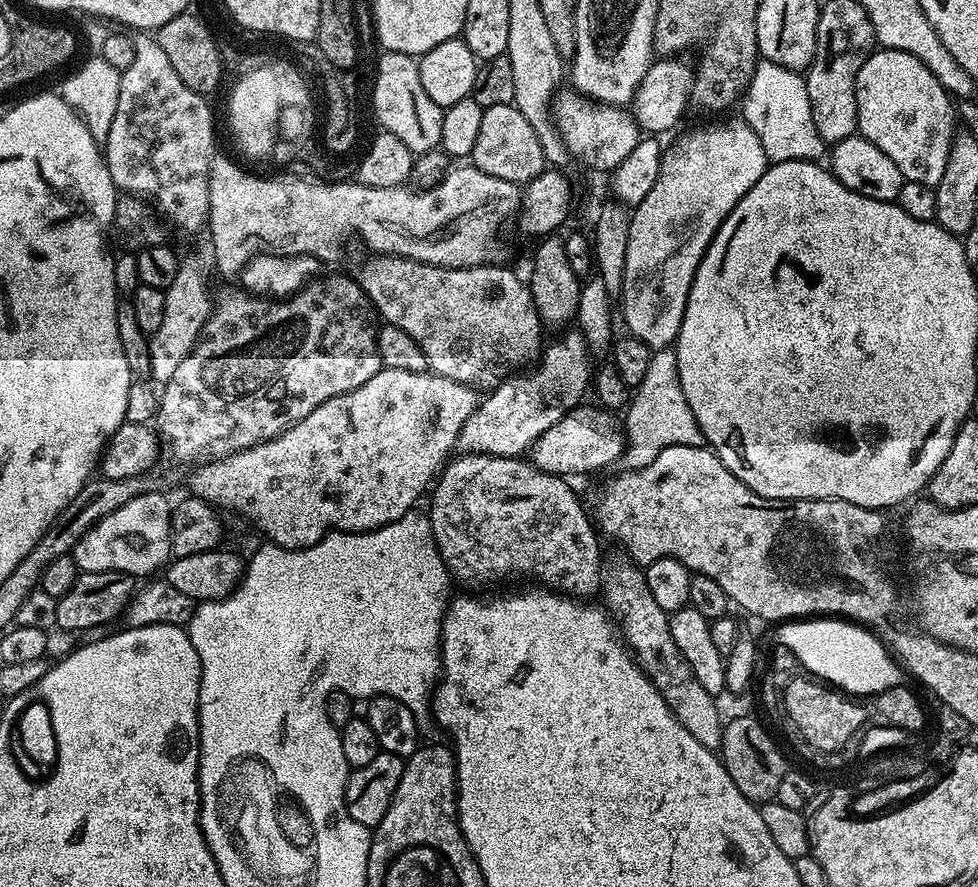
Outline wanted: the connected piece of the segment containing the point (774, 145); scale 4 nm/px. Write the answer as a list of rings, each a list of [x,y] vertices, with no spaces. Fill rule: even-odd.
[[[760,62],[756,65],[756,73],[752,75],[752,81],[748,84],[748,90],[744,93],[742,97],[742,109],[744,108],[744,113],[742,113],[742,119],[745,124],[754,130],[754,134],[758,136],[758,142],[762,144],[762,150],[768,155],[769,161],[772,164],[782,164],[790,163],[792,161],[811,161],[816,162],[821,158],[820,155],[825,155],[826,145],[824,140],[818,134],[818,130],[814,126],[814,118],[812,117],[812,107],[810,106],[810,98],[808,97],[808,86],[803,75],[797,74],[795,72],[787,72],[784,68],[779,68],[776,64],[769,64],[767,62]]]

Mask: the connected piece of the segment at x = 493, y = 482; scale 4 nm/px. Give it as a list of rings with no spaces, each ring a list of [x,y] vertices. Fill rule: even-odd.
[[[473,452],[449,459],[430,492],[433,504],[430,511],[432,537],[436,540],[436,549],[440,551],[449,573],[453,577],[473,580],[476,584],[496,584],[511,576],[533,572],[536,576],[545,576],[549,580],[545,581],[561,593],[576,598],[591,597],[588,595],[595,588],[597,591],[602,584],[601,537],[568,483],[565,477],[543,472],[527,459],[515,456],[487,456],[485,452]]]

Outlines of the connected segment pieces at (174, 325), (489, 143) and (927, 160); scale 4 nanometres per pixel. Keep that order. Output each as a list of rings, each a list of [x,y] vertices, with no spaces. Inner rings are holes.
[[[189,273],[188,279],[185,275],[179,276],[170,287],[165,289],[164,301],[166,302],[165,313],[162,318],[162,325],[149,337],[148,356],[151,377],[160,384],[165,384],[174,376],[178,365],[188,357],[196,346],[197,341],[203,335],[204,324],[211,316],[214,307],[212,297],[210,298],[210,281],[203,276],[195,276]]]
[[[515,104],[490,106],[482,114],[482,127],[478,130],[478,142],[474,142],[474,150],[470,157],[471,167],[482,170],[482,174],[490,174],[494,178],[506,178],[506,182],[518,185],[529,184],[538,174],[546,171],[546,161],[542,154],[542,146],[538,142],[538,134],[534,134],[534,126],[522,118]]]
[[[876,50],[856,75],[859,135],[890,158],[905,181],[922,183],[930,189],[935,189],[946,174],[956,124],[958,128],[951,103],[948,92],[928,67],[905,52]]]

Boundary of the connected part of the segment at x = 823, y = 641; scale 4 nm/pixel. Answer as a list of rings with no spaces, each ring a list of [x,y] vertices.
[[[804,618],[785,621],[777,628],[777,643],[792,651],[797,663],[810,671],[807,673],[849,695],[873,696],[903,681],[903,669],[893,660],[885,643],[883,646],[873,631],[857,623],[842,618]]]

